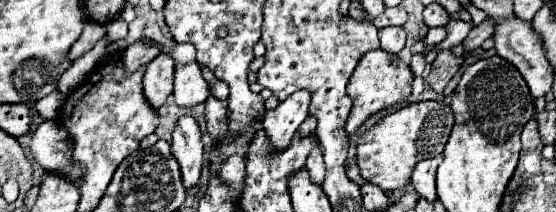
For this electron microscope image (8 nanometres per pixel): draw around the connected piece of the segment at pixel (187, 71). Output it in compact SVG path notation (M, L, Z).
M144 38L144 44L158 44L160 50L168 56L174 58L174 98L176 104L182 108L190 108L196 104L206 102L206 98L210 96L210 88L206 84L206 80L202 78L202 70L200 64L196 60L196 50L192 44L172 44L172 46L164 46L152 38Z

